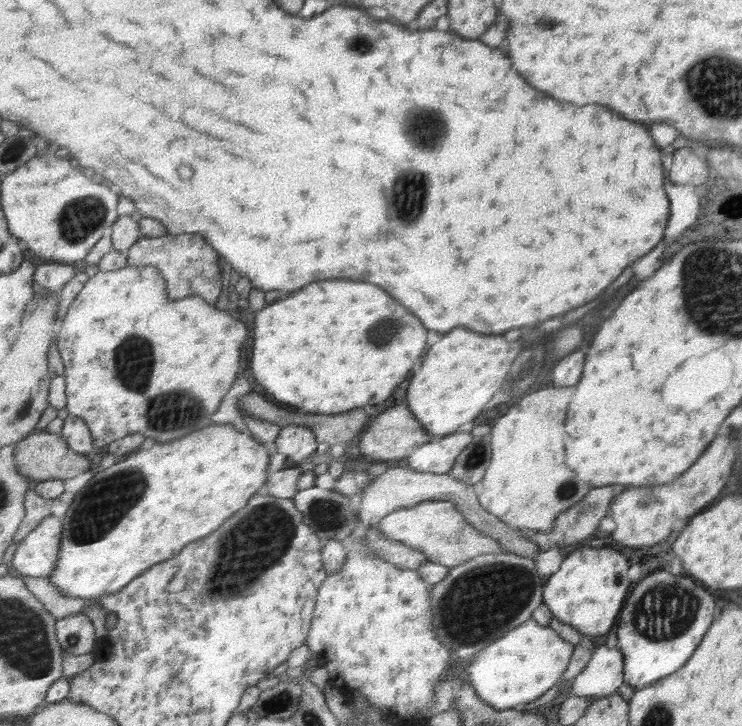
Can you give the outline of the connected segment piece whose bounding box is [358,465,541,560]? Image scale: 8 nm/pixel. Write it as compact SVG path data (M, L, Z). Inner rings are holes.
M406 465L389 468L383 474L373 477L371 483L358 494L362 498L362 503L358 508L358 520L362 524L363 530L371 528L368 522L372 518L384 518L391 512L398 509L416 506L419 502L430 499L448 499L455 502L455 505L463 513L473 527L477 528L482 536L487 535L496 539L502 548L502 552L520 555L521 558L535 559L541 553L535 542L524 538L519 530L508 526L494 514L486 512L477 499L477 487L467 482L462 482L454 478L451 474L434 474L432 472L418 472ZM368 526L368 528L364 528Z

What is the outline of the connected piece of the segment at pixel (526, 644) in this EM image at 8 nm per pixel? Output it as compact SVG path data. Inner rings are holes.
M530 620L504 634L473 658L467 671L469 684L490 706L498 710L514 709L522 702L535 701L559 684L574 651L575 646L552 628Z

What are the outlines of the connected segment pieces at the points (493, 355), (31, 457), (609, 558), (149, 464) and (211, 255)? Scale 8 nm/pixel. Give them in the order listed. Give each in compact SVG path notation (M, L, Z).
M468 328L452 330L428 350L422 370L410 380L404 403L433 438L455 433L484 410L484 404L504 384L522 346L522 339L508 342L502 336L480 336Z
M36 430L26 440L17 443L17 462L19 463L19 469L22 471L22 474L31 478L35 484L50 479L67 481L84 474L84 472L93 470L92 460L87 458L87 453L75 451L61 433L54 434L48 430Z
M582 548L572 554L565 554L559 569L551 574L543 588L542 604L546 604L553 618L572 626L578 633L586 636L602 636L610 632L614 620L622 613L622 604L630 588L628 580L628 558L612 548Z
M214 423L214 426L204 428L204 430L193 431L190 436L186 436L182 440L176 440L172 444L158 444L158 446L153 446L150 450L137 451L112 468L99 473L96 472L93 479L86 485L86 488L79 492L72 508L66 515L61 562L59 562L58 568L50 576L53 585L58 585L67 595L80 598L97 599L106 597L109 594L119 593L126 589L131 582L134 582L136 577L141 577L146 573L147 570L174 558L174 556L178 556L188 544L192 544L196 540L202 540L202 538L210 536L212 532L216 532L218 528L222 528L236 512L240 512L240 508L244 508L244 505L256 493L262 491L269 474L270 462L270 451L252 435L240 431L235 425Z
M202 233L172 234L141 238L129 251L130 266L156 266L168 281L172 299L204 296L216 304L224 292L224 258Z

